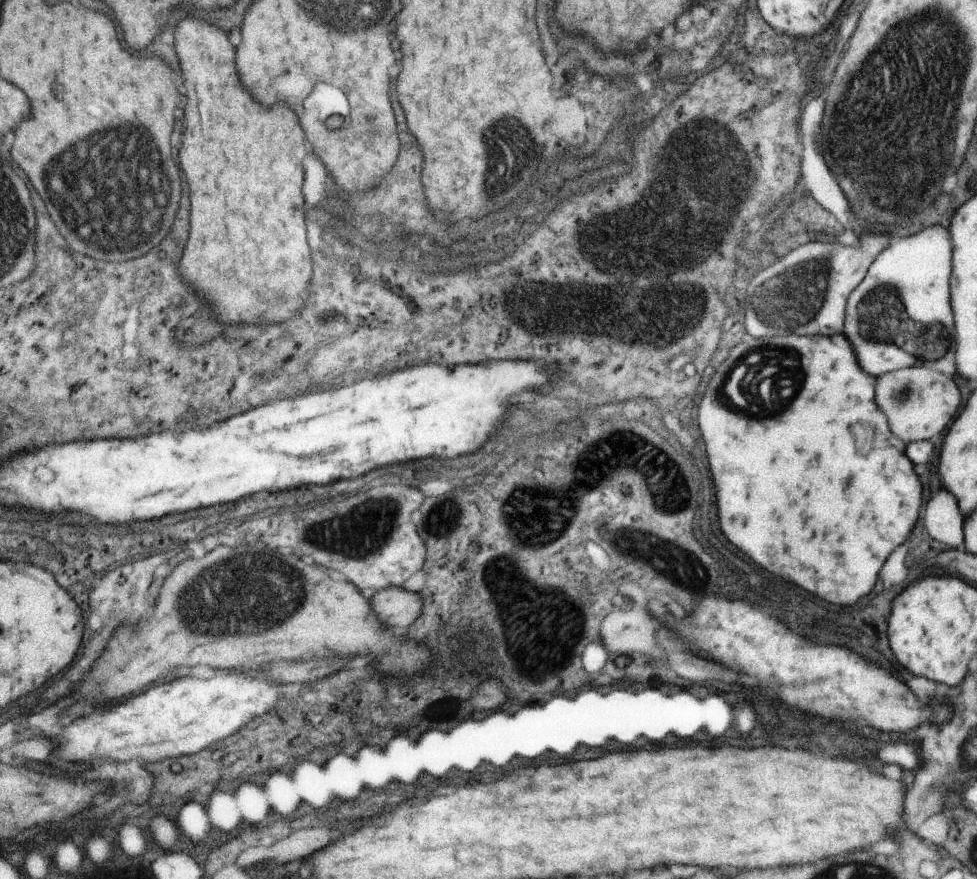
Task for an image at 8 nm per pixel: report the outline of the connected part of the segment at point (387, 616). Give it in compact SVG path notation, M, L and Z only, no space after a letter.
M391 586L380 591L380 596L372 598L376 602L376 614L396 628L396 632L406 630L421 615L423 598L417 592L406 591L402 587Z

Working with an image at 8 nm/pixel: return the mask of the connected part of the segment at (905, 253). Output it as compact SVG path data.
M932 225L916 234L896 237L875 258L863 278L864 286L857 286L852 302L847 302L848 326L844 326L844 334L860 350L864 370L884 376L908 366L925 366L952 374L952 378L960 374L956 368L958 341L950 290L952 269L951 234L944 226Z

